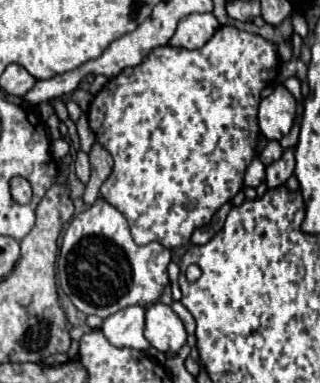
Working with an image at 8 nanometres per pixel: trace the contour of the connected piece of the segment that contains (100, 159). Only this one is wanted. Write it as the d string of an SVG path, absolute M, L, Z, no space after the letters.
M93 142L91 152L89 152L89 162L91 162L91 178L89 178L85 194L83 194L83 200L87 206L91 206L97 200L99 188L107 180L111 168L113 168L113 158L99 142Z

